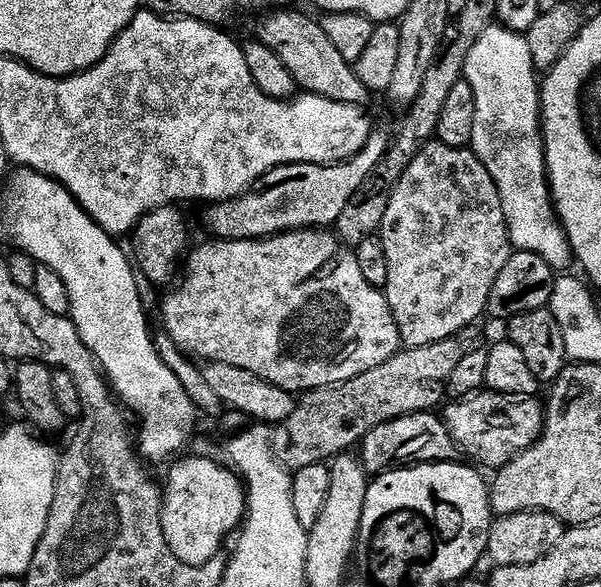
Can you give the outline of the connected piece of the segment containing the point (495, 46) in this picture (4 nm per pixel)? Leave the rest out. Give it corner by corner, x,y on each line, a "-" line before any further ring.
494,26
484,32
479,38
479,42
475,42
475,46
471,46
471,52
467,54
465,59
465,68
463,75
464,83
471,86
471,94
475,100
475,130
473,131
473,143
471,150
479,158
479,162
483,162
483,166
487,166
487,174
491,174
491,178
497,187
497,193
501,199
503,206
503,214
507,222
507,230
509,231
509,241
513,243
514,249
522,252
534,252
539,254
539,258
543,258
543,262
550,264
554,270
565,270
571,264
571,249
569,247
569,239
565,237
565,229
561,227
551,203
549,194
549,178
545,174
545,143
541,140
541,89
539,87
539,72
533,67
531,62
531,48
527,46
524,35
520,32
512,32
509,28

